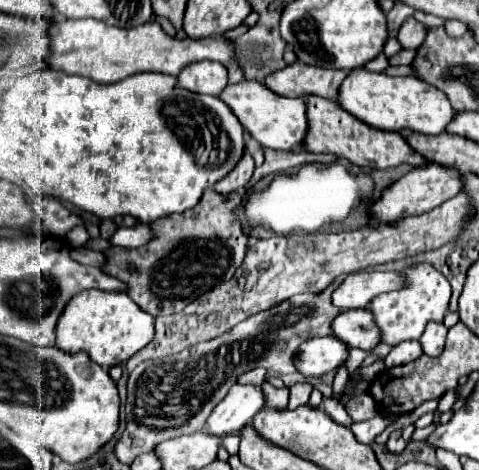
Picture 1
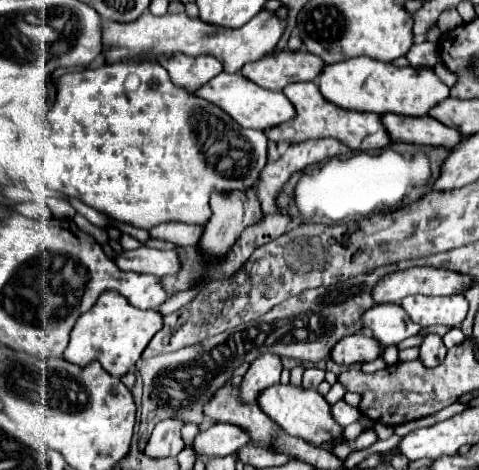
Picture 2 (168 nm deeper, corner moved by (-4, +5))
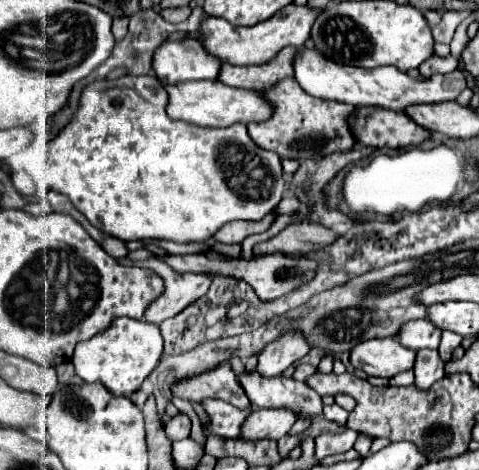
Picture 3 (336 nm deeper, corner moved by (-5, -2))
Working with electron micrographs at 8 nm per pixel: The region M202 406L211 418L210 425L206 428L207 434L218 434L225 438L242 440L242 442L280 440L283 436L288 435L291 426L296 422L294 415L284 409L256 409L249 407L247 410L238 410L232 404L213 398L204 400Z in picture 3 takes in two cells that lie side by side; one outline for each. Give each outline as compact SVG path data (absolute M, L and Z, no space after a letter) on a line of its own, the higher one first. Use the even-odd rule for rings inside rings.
M213 398L204 400L202 406L211 418L210 425L206 428L207 434L218 434L232 439L238 439L241 424L253 409L249 407L247 410L238 410L232 404Z
M253 408L249 416L241 424L238 440L257 442L261 440L280 440L288 435L296 419L284 409Z

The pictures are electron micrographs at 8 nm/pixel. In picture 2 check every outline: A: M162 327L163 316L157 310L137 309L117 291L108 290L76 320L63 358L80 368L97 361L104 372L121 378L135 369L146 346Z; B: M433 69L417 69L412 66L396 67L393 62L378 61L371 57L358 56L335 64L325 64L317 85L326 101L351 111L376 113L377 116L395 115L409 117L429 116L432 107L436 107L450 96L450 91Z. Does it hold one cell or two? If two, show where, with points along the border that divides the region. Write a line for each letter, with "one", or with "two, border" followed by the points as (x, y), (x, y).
A: one
B: one

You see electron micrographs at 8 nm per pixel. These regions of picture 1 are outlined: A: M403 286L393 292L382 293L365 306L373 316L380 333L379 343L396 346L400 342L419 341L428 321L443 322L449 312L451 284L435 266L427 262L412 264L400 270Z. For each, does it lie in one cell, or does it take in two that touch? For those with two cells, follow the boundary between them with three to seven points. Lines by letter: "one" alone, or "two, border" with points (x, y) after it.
A: one

